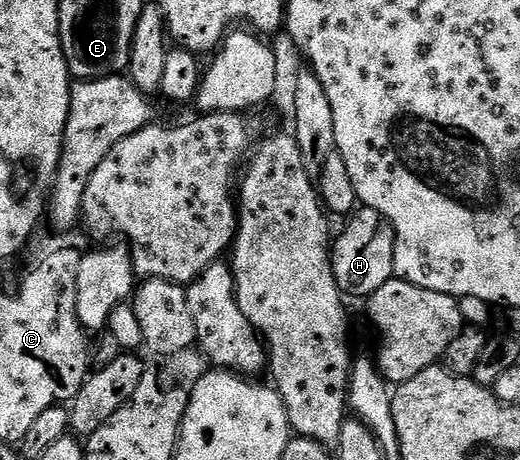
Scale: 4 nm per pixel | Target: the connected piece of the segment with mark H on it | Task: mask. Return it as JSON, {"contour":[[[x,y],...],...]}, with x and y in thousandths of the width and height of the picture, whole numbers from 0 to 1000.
{"contour":[[[696,450],[683,457],[671,470],[665,496],[658,513],[644,517],[638,528],[635,572],[642,580],[642,600],[650,613],[650,626],[667,643],[698,641],[710,646],[731,628],[731,620],[760,604],[758,593],[758,502],[729,459],[717,459],[712,450]]]}

